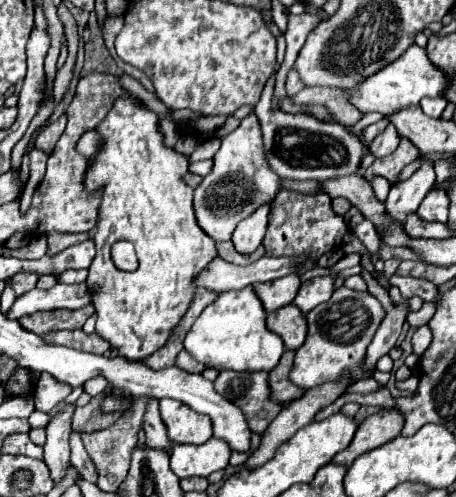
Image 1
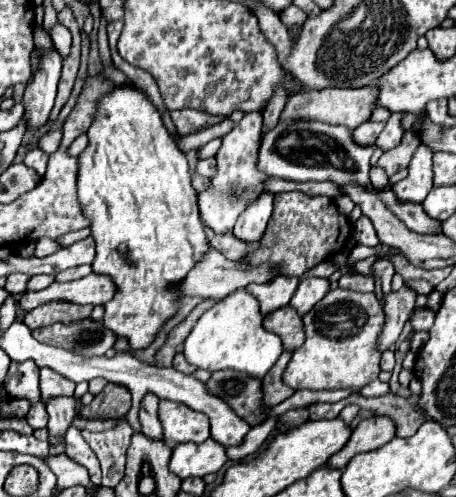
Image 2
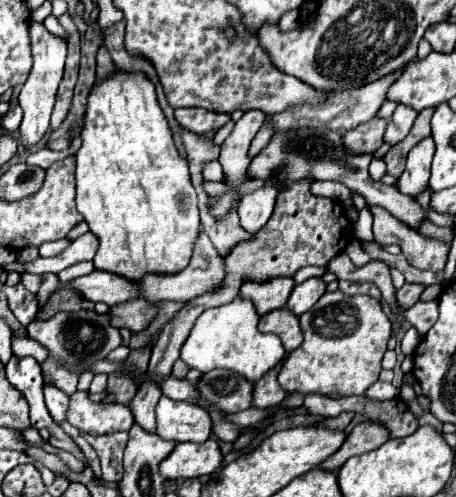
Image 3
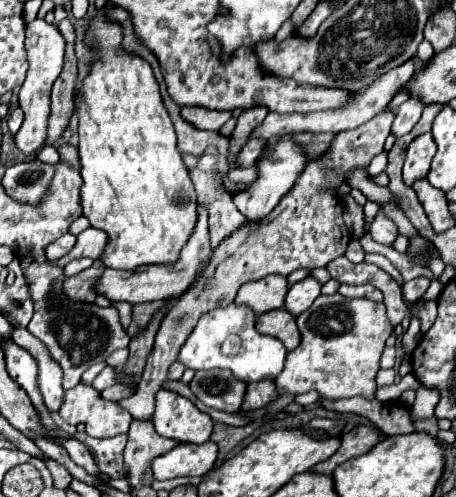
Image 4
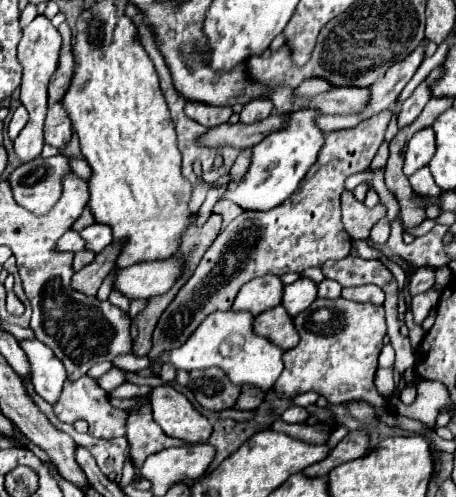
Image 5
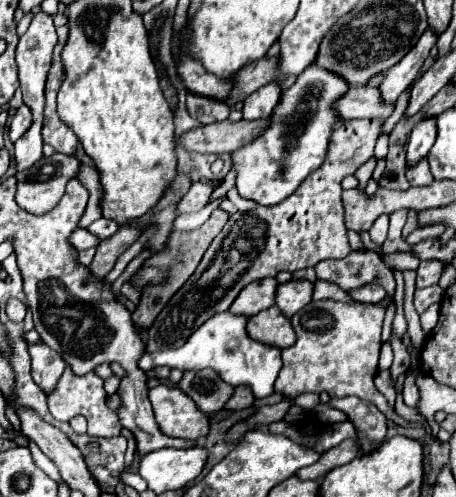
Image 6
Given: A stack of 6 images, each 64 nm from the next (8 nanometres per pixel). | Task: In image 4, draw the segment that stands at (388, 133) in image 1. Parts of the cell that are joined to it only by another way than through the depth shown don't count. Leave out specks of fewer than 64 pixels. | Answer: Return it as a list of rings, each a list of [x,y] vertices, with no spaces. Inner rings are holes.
[[[408,100],[408,102],[400,104],[396,110],[394,124],[392,124],[392,132],[396,136],[408,134],[414,128],[414,124],[420,120],[422,110],[424,110],[424,104],[420,104],[420,100]]]

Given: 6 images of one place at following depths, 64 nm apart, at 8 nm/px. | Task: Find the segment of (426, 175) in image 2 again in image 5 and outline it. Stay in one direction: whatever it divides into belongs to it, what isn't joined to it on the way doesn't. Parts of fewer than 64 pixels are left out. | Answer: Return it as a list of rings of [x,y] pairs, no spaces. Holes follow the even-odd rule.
[[[422,128],[420,132],[416,132],[410,142],[408,142],[408,150],[406,150],[406,162],[404,162],[404,174],[412,176],[418,168],[426,166],[430,162],[430,158],[434,156],[436,144],[434,144],[436,136],[432,128]]]

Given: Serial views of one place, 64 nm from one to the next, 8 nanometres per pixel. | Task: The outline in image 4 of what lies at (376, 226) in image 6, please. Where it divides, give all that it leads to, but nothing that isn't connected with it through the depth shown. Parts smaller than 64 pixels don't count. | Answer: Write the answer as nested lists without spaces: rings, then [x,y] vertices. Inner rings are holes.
[[[380,210],[378,216],[374,218],[374,222],[370,224],[370,236],[380,242],[380,244],[392,244],[398,236],[398,228],[396,224]]]

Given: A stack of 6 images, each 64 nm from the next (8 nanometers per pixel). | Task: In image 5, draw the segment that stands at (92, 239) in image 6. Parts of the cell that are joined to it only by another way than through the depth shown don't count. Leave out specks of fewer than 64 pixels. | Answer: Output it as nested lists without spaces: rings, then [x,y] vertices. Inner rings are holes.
[[[70,230],[68,234],[64,234],[64,236],[60,238],[58,248],[60,248],[60,250],[70,250],[70,252],[80,252],[80,250],[84,250],[84,242],[82,242],[80,232]]]

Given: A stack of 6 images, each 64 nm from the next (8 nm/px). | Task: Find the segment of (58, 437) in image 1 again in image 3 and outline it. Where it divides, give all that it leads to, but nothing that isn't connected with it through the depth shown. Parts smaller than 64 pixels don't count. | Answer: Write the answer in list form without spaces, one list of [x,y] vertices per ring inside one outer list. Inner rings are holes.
[[[52,382],[44,384],[44,396],[46,396],[46,408],[56,424],[66,420],[66,406],[68,406],[68,394],[58,390]]]

